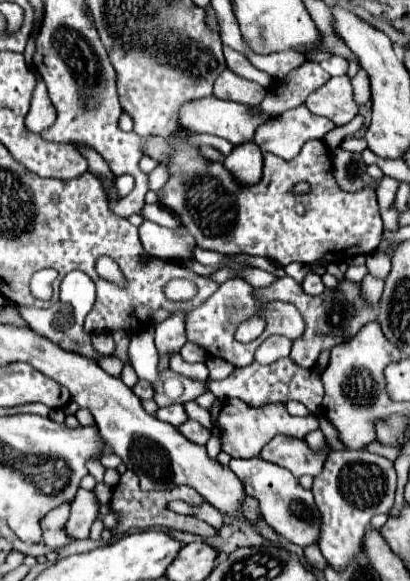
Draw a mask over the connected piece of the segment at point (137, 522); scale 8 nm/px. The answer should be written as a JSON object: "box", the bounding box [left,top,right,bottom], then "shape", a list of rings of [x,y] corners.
{"box":[109,471,217,537],"shape":[[[125,471],[119,479],[119,483],[115,485],[113,489],[113,497],[111,497],[111,503],[109,503],[109,509],[111,513],[117,517],[117,525],[111,529],[113,535],[121,535],[121,533],[127,533],[129,529],[145,529],[145,527],[165,527],[165,529],[177,529],[177,531],[189,531],[189,533],[195,533],[195,535],[201,535],[201,537],[215,537],[217,535],[217,529],[211,527],[209,523],[193,517],[193,515],[179,515],[179,513],[173,513],[169,509],[169,503],[171,501],[185,501],[189,505],[201,505],[205,499],[201,499],[201,495],[197,495],[197,491],[193,491],[191,487],[175,487],[173,491],[149,491],[149,493],[143,493],[139,489],[139,479],[133,471]]]}

